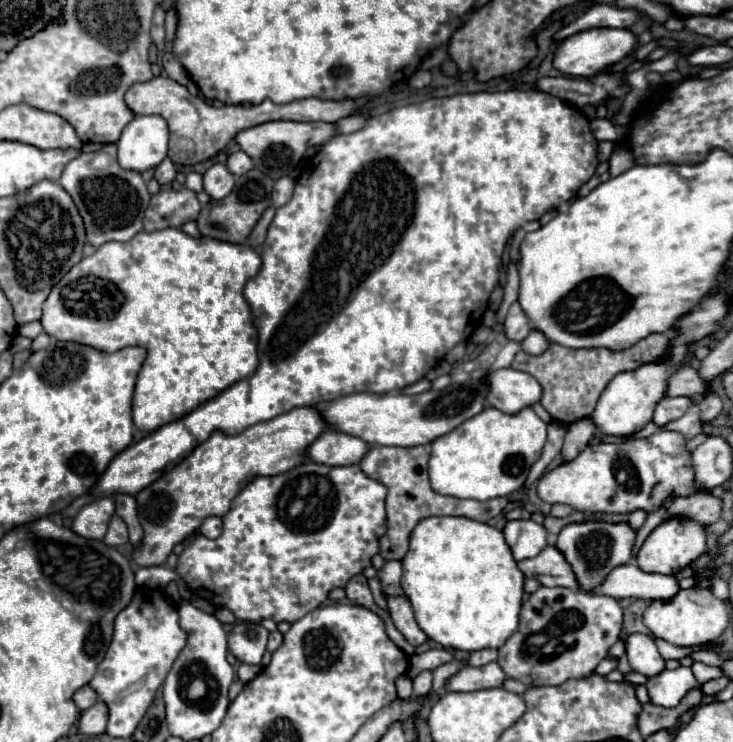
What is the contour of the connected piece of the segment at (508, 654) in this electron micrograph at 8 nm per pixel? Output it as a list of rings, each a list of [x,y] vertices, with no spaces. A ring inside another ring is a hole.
[[[539,586],[525,602],[521,610],[519,630],[499,648],[497,664],[509,678],[521,680],[527,686],[557,686],[571,678],[583,678],[593,674],[597,664],[607,656],[609,648],[619,640],[623,628],[623,608],[619,600],[611,596],[597,596],[575,592],[569,588],[547,588]]]

